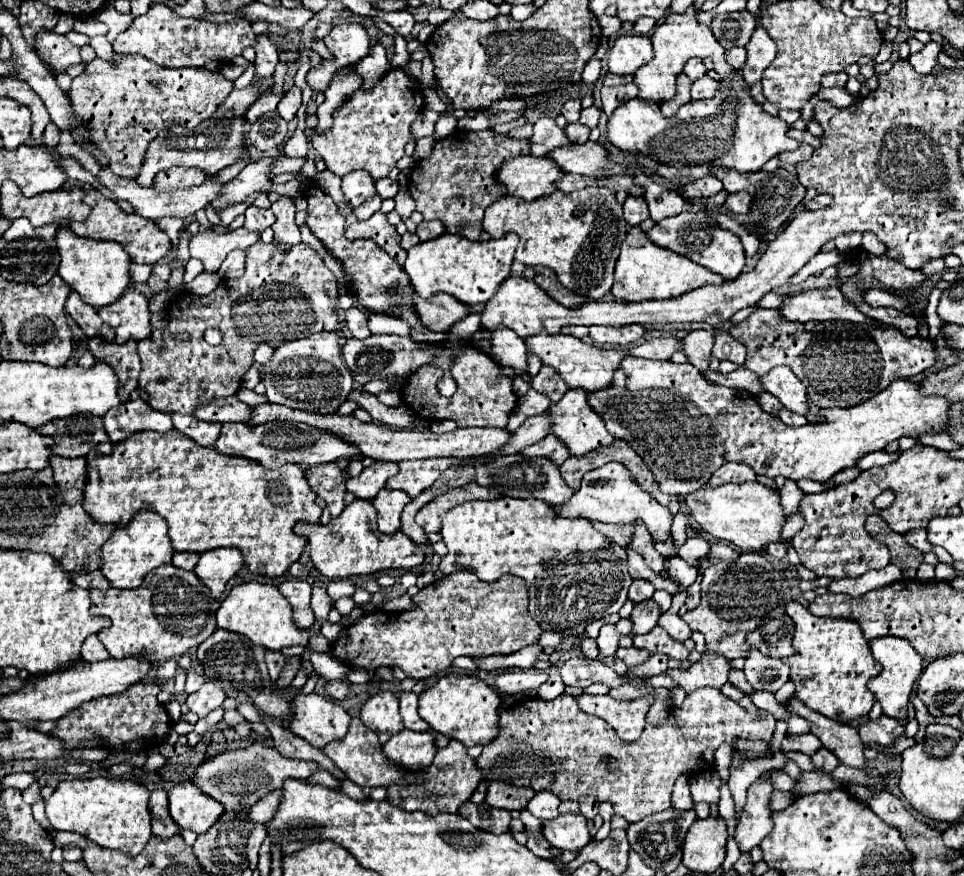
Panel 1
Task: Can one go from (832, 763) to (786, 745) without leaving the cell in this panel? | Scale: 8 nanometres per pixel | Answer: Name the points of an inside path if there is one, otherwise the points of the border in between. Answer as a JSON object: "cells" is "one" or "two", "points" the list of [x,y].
{"cells":"two","points":[[811,757],[813,756],[813,754],[816,754],[822,747]]}

